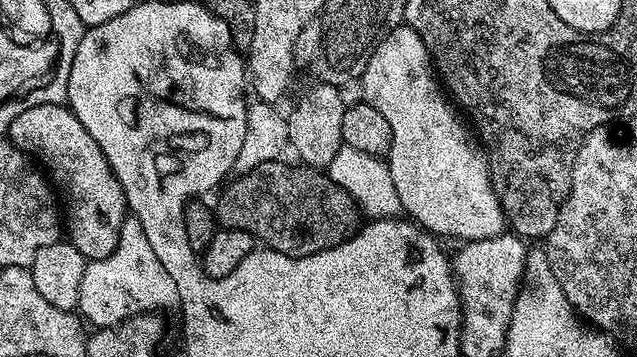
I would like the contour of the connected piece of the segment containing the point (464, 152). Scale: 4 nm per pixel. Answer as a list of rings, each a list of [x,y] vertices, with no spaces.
[[[404,25],[394,26],[390,31],[393,32],[386,39],[384,36],[371,53],[360,82],[364,102],[375,105],[375,109],[383,113],[387,125],[391,125],[391,149],[387,162],[391,169],[391,181],[395,181],[395,193],[399,193],[402,212],[418,227],[438,237],[450,235],[460,241],[472,241],[502,234],[507,224],[501,202],[493,192],[493,178],[489,175],[490,156],[471,134],[466,120],[443,90],[433,61],[429,58],[427,45],[423,45],[419,33]]]

